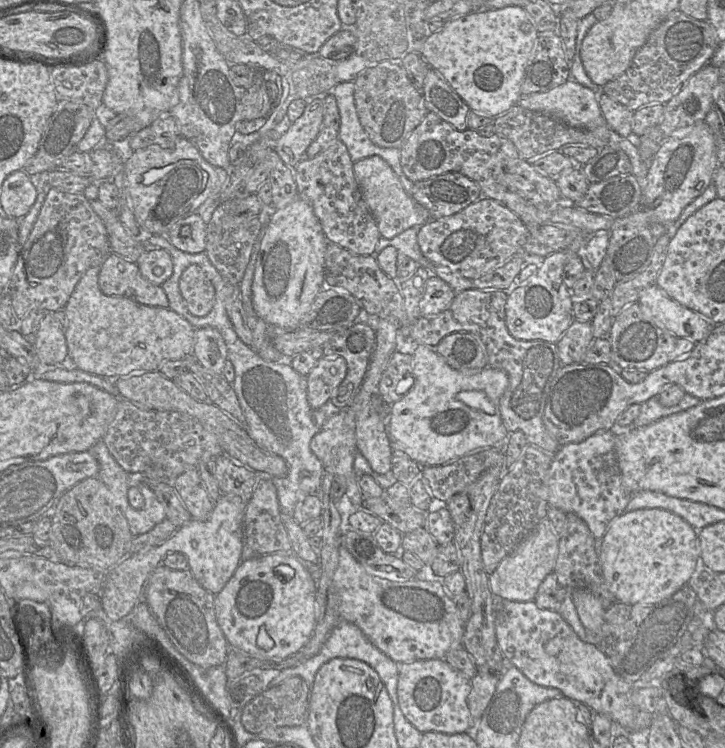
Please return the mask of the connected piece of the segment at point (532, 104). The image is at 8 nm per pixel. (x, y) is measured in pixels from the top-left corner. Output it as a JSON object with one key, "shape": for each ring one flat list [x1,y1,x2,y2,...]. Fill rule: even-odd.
{"shape":[[569,79,548,91,521,96,518,104,551,115,563,123,585,129,607,124,598,95,590,88]]}

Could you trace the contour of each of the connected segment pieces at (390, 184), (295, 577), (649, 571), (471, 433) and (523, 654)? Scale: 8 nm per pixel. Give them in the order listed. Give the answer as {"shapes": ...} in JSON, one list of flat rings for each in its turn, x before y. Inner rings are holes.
{"shapes":[[[373,155,360,159,354,162,353,170,381,237,391,239,411,227,422,226,431,220,428,210,405,191,397,174,382,157]],[[275,553,242,561,214,599,216,619,229,646,259,659,282,660,299,652,316,624,316,582,309,566,293,553]],[[657,508,624,511,614,518,601,538,599,561,615,600,655,605,688,584,699,558,698,531,680,516]],[[417,344,412,354,412,377,414,382,410,389,390,406,389,421,387,424,387,431,392,446,392,450,406,454,412,460,416,461,421,466,437,466,443,464,450,464,460,457,470,455,474,449,477,448,491,448,494,446,501,446,505,443,509,436,500,412,500,400,509,385,509,378,504,370,486,366,480,370,456,370,450,367,444,358,437,353,435,347,429,347,424,344]],[[494,597,495,636,507,665,518,668,533,683,556,688,564,698,587,705,629,732,649,728,653,714,638,710,630,700,631,685,612,670,597,646,583,642,557,612,539,609,533,601,516,602]]]}

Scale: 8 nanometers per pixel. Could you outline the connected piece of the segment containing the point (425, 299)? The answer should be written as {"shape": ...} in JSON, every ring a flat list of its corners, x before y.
{"shape":[[430,275,421,299,421,316,439,315,449,308,455,294,455,291,445,281,435,275]]}

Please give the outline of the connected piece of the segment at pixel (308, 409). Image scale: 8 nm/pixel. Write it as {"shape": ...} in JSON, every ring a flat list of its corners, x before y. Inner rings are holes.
{"shape":[[145,235,146,245,159,247,168,251,172,257,173,273,161,287,164,289,169,308,193,327,213,327,217,329,227,346,228,360,235,369,234,390,247,421,247,432,250,437,268,451,282,457,288,466,285,477,273,477,265,472,259,473,260,479,271,479,277,489,281,512,293,514,297,502,308,494,318,495,321,488,323,465,310,448,312,437,321,429,326,419,342,409,327,401,320,408,314,409,307,399,307,376,296,372,290,364,280,364,263,359,252,347,246,345,237,335,228,317,225,301,234,293,234,285,226,281,209,260,205,252,187,253,174,247,166,235],[191,264,202,268,215,288,215,303,212,310,203,317,192,315,179,289,179,279,183,271]]}

